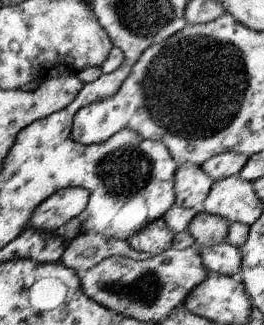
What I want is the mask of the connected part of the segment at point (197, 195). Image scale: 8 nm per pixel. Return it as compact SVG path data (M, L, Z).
M185 163L178 166L174 178L174 188L177 191L174 206L201 207L213 183L214 180L197 164Z

